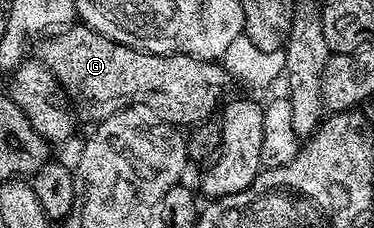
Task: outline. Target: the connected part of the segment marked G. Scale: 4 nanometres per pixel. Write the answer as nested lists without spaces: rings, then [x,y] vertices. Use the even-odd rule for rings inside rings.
[[[83,25],[69,26],[48,38],[43,40],[45,43],[40,47],[39,62],[50,69],[59,90],[66,95],[68,91],[69,97],[77,99],[84,107],[124,109],[129,105],[136,105],[132,103],[149,103],[165,123],[195,125],[213,118],[212,110],[221,106],[225,98],[224,90],[230,83],[230,76],[223,62],[198,59],[194,55],[151,55],[149,51],[136,51],[118,41],[110,41],[110,37],[102,37],[102,33]]]

